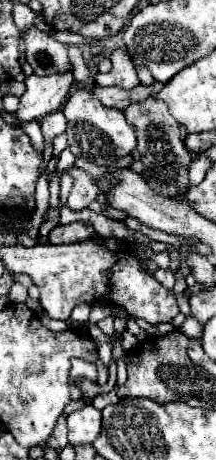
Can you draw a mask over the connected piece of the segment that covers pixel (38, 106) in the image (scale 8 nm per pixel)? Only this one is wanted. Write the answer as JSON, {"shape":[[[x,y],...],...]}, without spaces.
{"shape":[[[67,71],[65,75],[47,75],[47,77],[29,75],[25,79],[25,93],[21,95],[17,119],[41,121],[45,115],[59,111],[73,83],[75,79],[71,71]]]}

